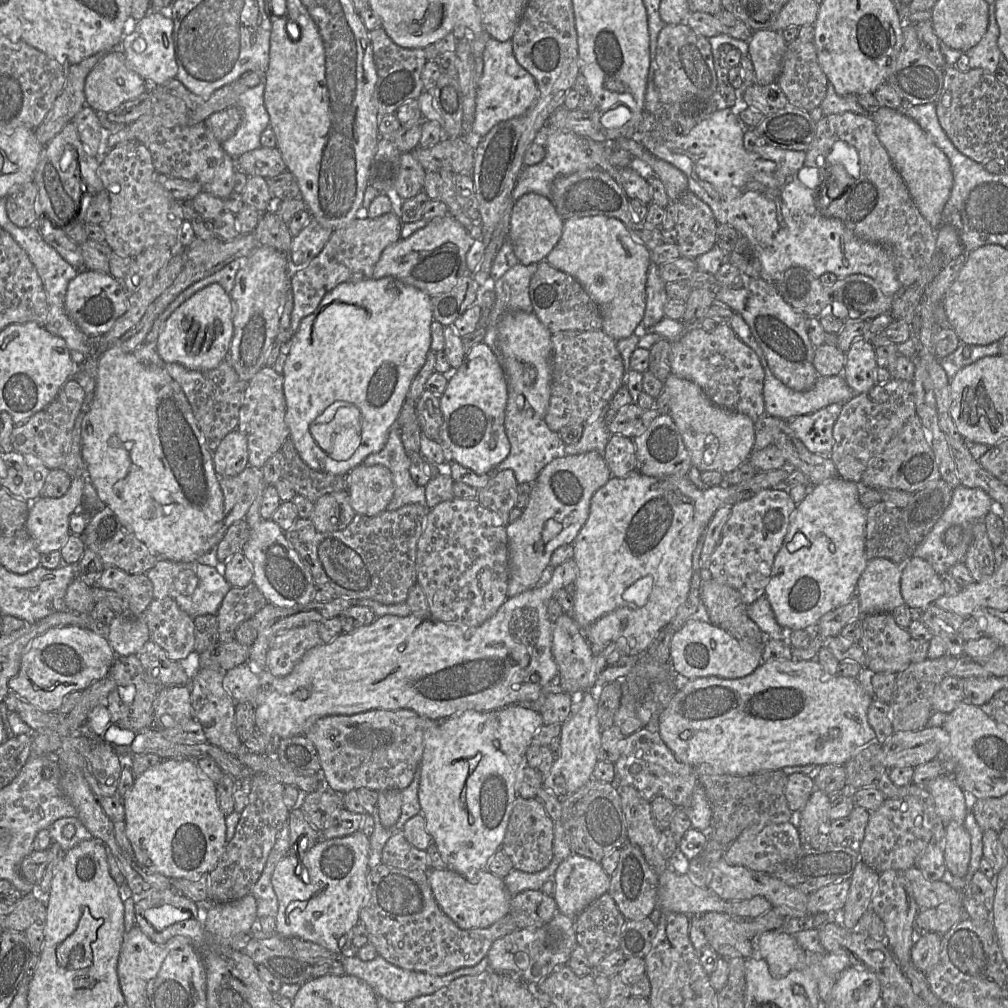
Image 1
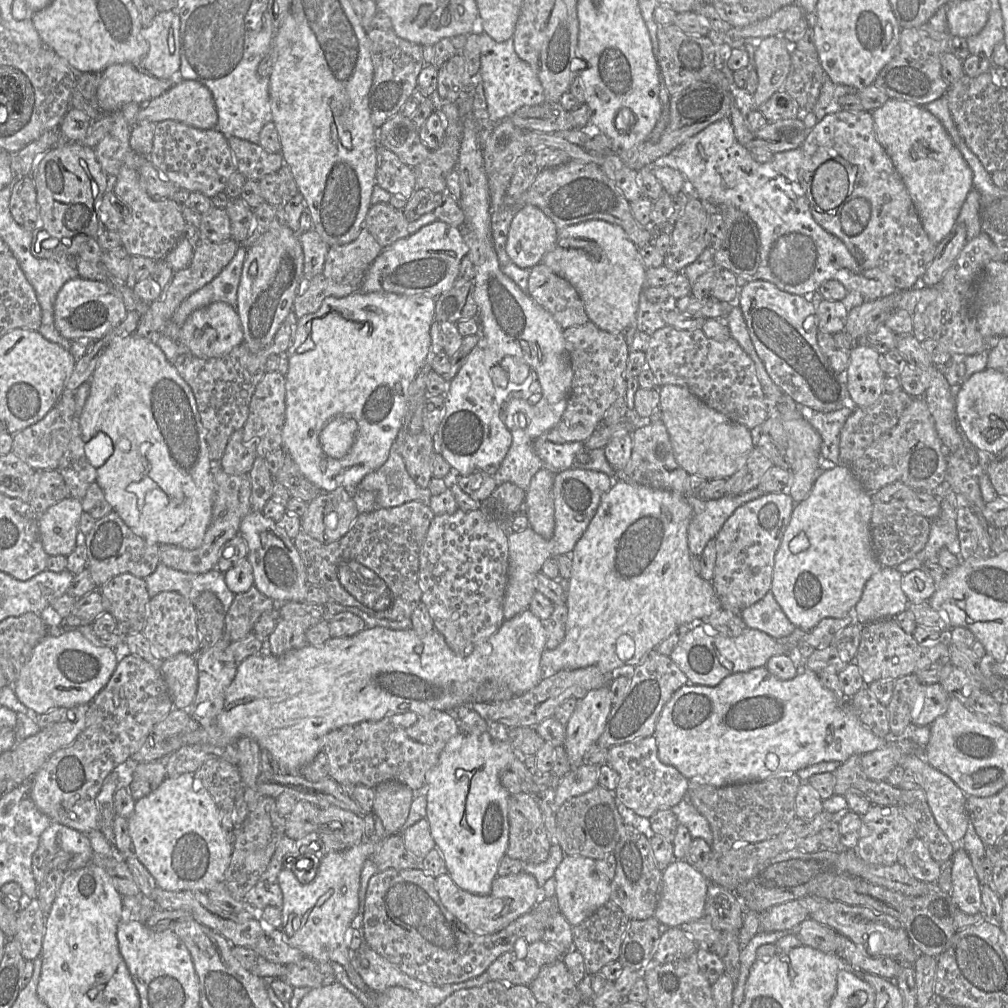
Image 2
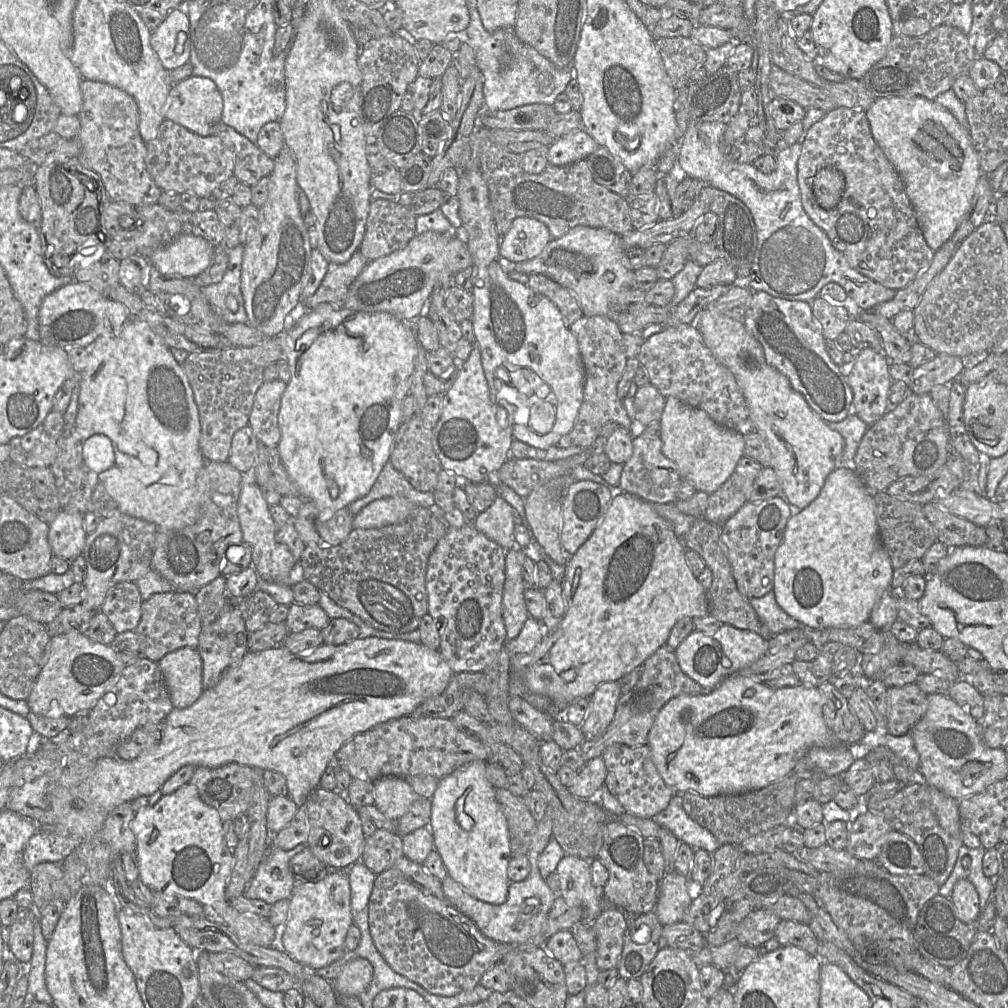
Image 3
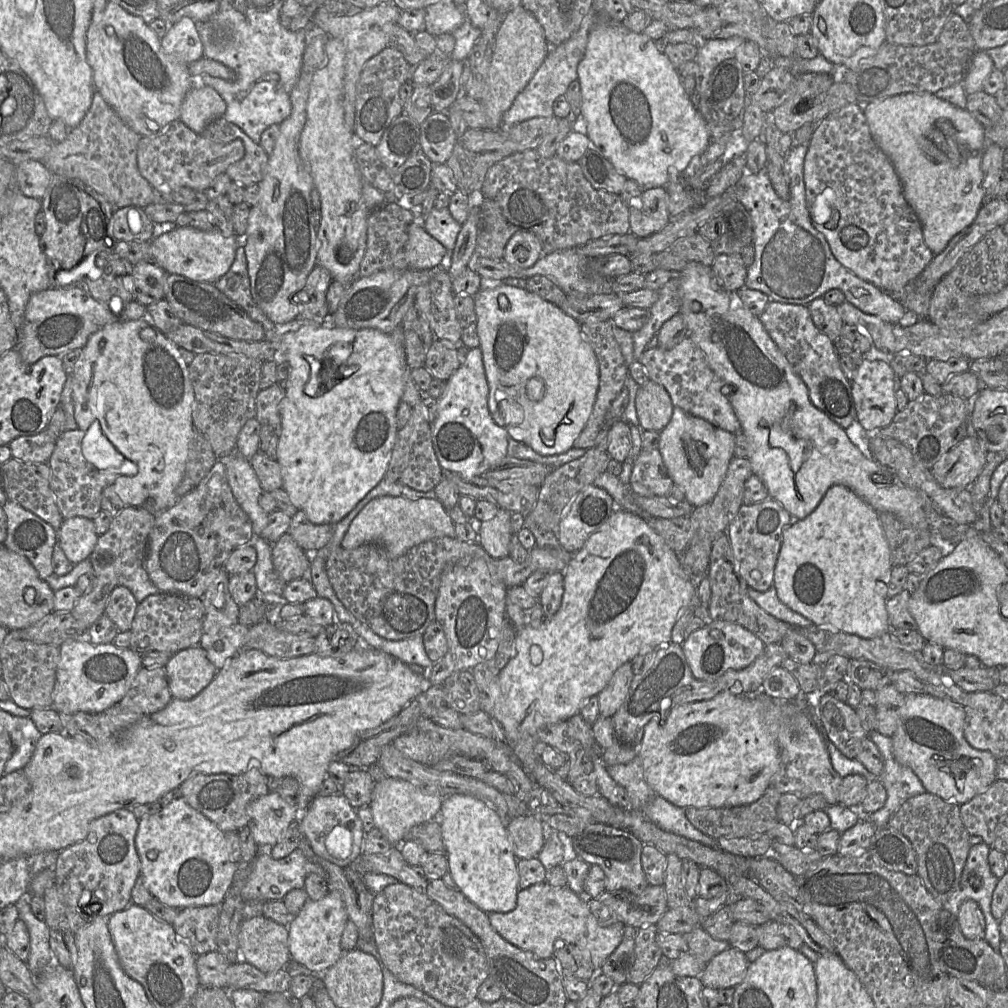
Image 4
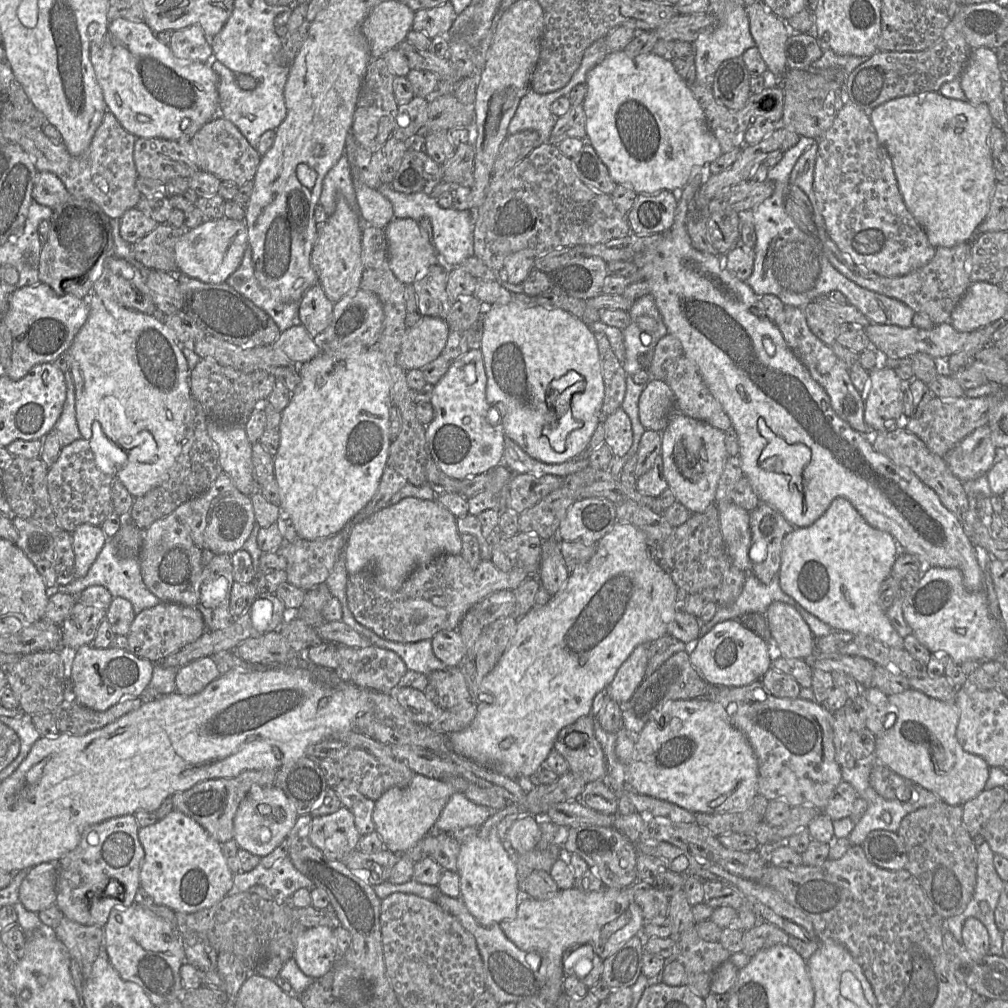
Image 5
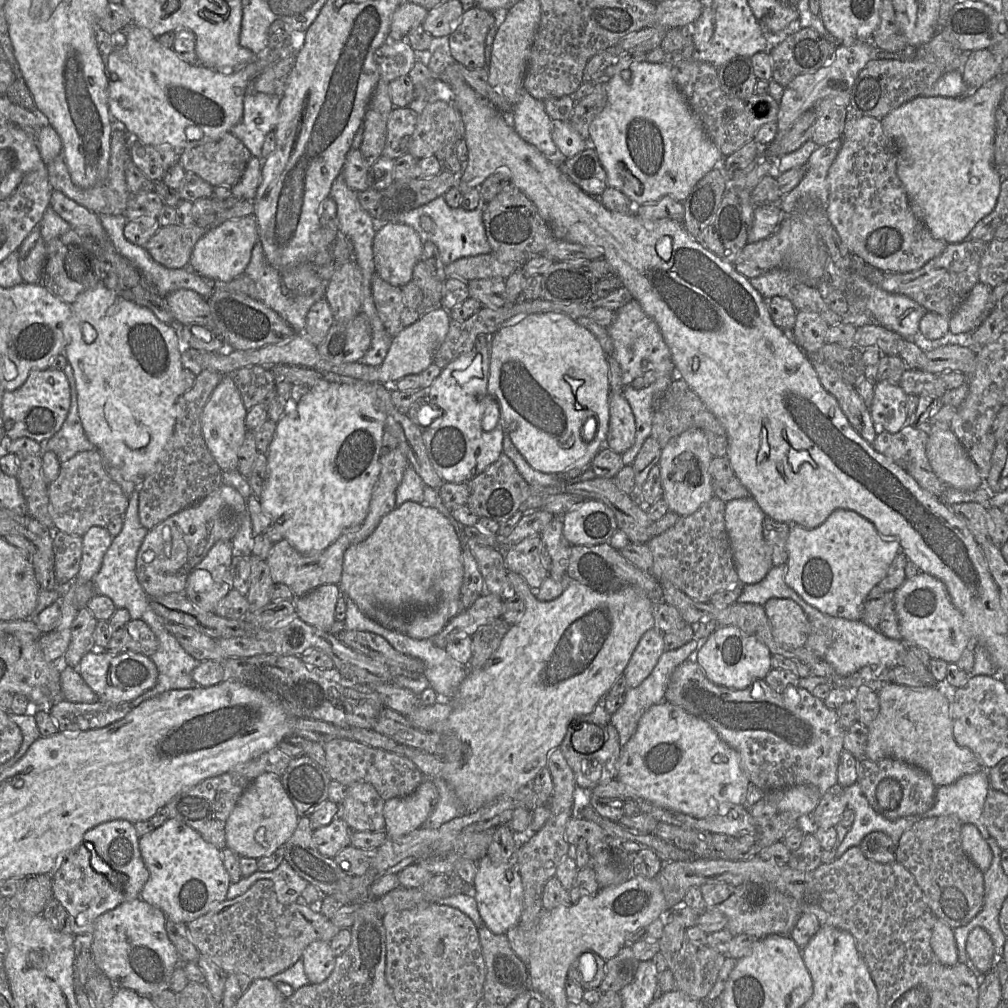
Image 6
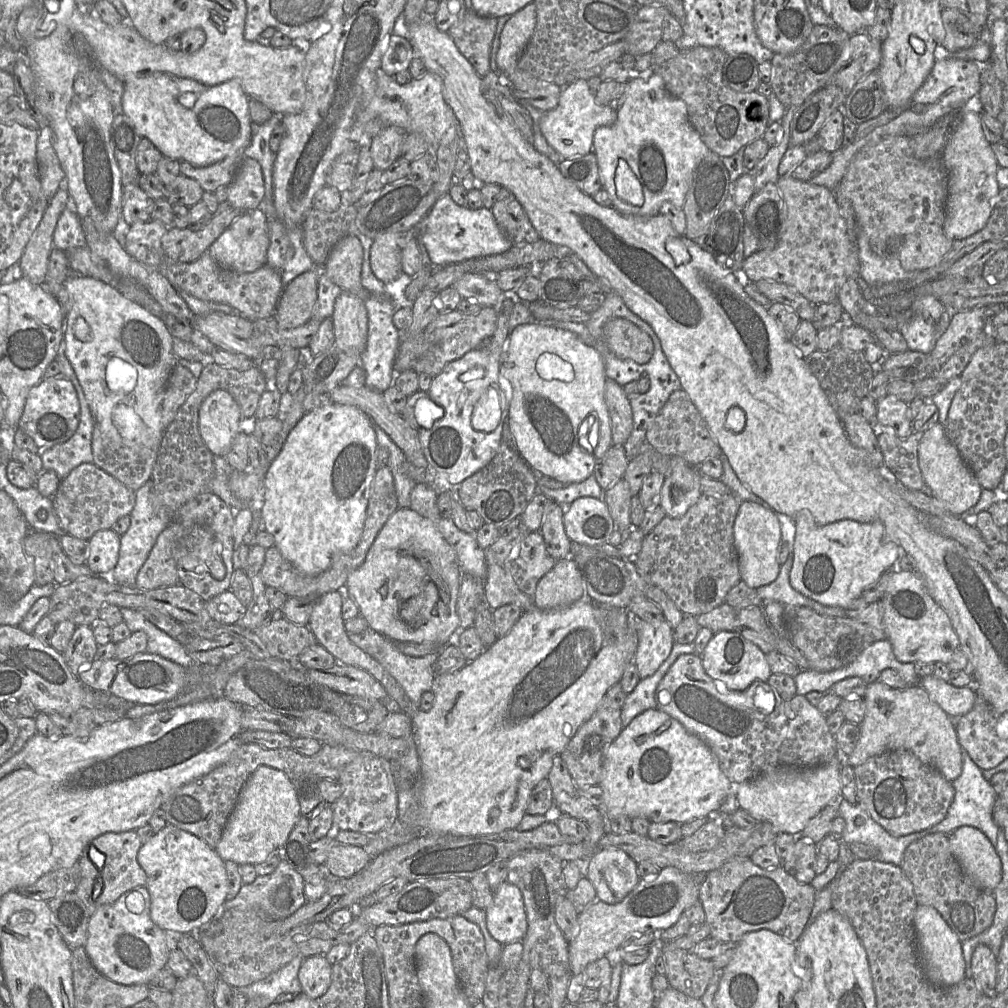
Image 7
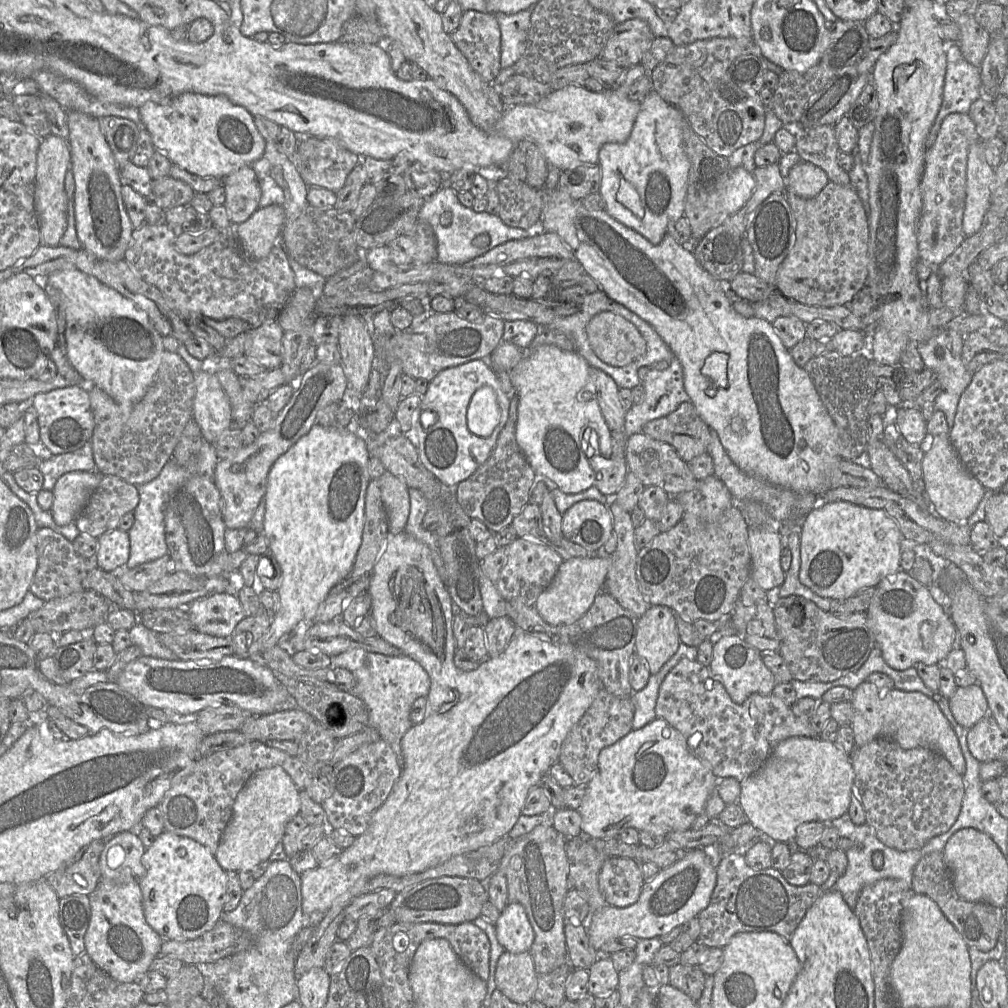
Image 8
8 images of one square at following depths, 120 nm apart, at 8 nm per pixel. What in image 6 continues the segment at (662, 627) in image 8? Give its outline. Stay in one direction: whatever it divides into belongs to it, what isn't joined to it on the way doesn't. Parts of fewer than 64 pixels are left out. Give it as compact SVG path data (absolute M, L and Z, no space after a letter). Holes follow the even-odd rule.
M656 627L648 630L641 637L622 674L628 689L639 686L651 674L664 652L663 633Z

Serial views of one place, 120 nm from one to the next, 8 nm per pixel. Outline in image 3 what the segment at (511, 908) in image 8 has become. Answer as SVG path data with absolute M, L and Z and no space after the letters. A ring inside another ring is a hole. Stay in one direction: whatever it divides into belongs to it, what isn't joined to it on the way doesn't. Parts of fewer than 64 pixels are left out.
M475 760L439 780L431 798L429 828L447 875L472 897L501 905L508 897L507 869L512 852L508 823L496 799L495 788L485 776L485 767L486 761Z

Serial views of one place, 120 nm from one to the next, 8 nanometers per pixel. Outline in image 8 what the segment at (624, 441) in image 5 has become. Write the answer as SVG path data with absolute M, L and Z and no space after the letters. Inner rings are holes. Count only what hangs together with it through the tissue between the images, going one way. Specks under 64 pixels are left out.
M593 368L591 380L596 387L596 397L602 415L611 431L624 431L626 411L619 399L619 387L602 370Z

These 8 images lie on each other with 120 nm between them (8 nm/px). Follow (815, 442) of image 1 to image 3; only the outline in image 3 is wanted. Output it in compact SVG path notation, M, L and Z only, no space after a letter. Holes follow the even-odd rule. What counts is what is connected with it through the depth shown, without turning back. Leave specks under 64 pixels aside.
M855 413L849 414L840 422L827 422L827 424L831 429L839 432L844 439L844 451L840 465L852 466L859 444L869 426Z

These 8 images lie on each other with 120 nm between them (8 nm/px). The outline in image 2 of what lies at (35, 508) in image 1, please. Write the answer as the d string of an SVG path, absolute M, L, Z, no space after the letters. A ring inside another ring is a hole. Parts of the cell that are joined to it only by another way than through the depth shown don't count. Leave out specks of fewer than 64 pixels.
M68 496L39 515L39 531L45 552L68 556L81 541L79 520L82 502Z

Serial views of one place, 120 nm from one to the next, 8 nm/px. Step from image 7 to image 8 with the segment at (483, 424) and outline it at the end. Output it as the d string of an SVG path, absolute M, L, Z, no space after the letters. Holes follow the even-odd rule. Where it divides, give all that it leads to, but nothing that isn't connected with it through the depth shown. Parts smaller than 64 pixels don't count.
M489 386L479 388L467 410L467 426L479 437L489 437L500 421L500 408L494 390Z

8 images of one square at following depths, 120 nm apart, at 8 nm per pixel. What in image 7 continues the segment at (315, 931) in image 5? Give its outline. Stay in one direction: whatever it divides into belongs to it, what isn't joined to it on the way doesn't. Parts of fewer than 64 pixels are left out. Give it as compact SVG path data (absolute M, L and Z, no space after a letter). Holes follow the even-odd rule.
M325 955L305 957L298 972L302 993L312 999L323 996L331 984L332 965Z

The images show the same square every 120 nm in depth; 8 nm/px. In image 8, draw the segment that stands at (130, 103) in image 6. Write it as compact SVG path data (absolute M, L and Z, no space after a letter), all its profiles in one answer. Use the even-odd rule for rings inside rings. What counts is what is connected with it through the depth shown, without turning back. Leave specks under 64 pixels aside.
M184 93L169 104L149 101L137 109L140 123L150 135L155 149L163 153L173 165L197 176L224 179L243 166L252 166L265 151L266 141L254 124L254 116L245 107L233 103L224 95Z

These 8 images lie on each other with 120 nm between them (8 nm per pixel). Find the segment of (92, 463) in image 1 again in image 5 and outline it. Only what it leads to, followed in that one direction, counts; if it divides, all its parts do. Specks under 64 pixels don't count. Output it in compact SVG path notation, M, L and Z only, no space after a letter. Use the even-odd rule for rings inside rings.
M93 292L86 300L89 306L88 318L76 334L70 348L67 350L72 358L71 374L75 386L75 408L79 431L82 438L89 440L92 436L92 423L98 421L101 424L102 431L107 438L123 450L127 457L126 463L122 465L116 473L117 479L127 488L134 498L137 498L161 484L168 477L170 469L181 452L183 439L186 434L186 414L189 401L192 397L189 383L190 369L178 346L178 340L173 331L165 325L157 313L155 315L148 315L134 309L129 309L121 306L115 300L101 299Z

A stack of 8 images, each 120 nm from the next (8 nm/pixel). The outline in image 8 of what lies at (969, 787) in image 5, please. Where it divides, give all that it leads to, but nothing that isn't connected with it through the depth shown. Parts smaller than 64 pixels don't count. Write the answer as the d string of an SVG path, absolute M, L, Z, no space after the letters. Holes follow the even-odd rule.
M864 681L853 690L851 699L854 717L851 727L854 732L855 747L861 747L877 738L888 738L903 749L923 747L944 756L953 768L963 775L966 762L959 739L934 698L913 691L907 692L895 687L882 690Z

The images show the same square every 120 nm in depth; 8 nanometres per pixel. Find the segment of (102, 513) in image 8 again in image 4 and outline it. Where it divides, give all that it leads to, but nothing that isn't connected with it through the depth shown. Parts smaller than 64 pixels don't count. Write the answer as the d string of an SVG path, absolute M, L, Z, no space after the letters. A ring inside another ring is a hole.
M80 429L64 430L56 440L54 451L48 461L50 467L50 488L55 496L56 505L63 519L72 517L85 517L94 519L101 511L101 494L102 491L111 486L120 474L111 473L108 469L97 469L89 463L82 452L82 441L85 432Z

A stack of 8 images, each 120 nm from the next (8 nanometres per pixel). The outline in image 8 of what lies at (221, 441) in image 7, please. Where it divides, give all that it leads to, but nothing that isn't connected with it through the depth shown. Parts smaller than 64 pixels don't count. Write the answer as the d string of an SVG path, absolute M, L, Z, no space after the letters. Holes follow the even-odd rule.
M213 358L201 360L203 370L193 373L196 385L193 418L202 437L213 444L230 427L231 407L214 370L220 366Z

